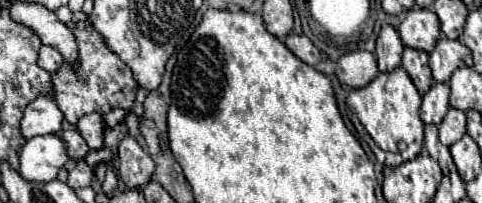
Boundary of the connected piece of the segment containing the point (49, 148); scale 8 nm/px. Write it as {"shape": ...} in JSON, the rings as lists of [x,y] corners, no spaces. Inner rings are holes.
{"shape":[[[58,135],[28,139],[20,151],[18,173],[24,181],[46,183],[56,179],[58,169],[68,161],[64,143]]]}

